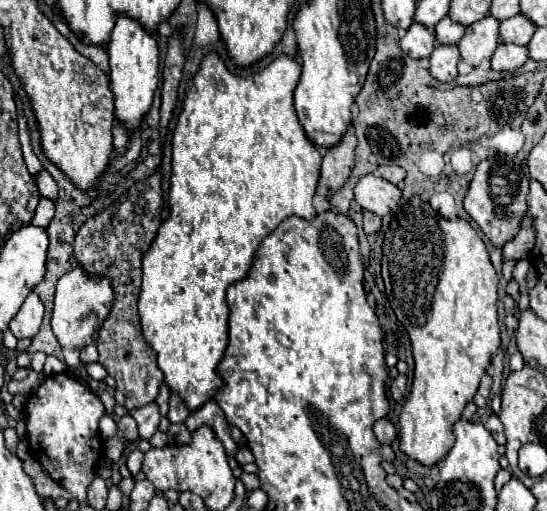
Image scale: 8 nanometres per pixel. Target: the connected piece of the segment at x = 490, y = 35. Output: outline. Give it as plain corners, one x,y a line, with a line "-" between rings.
486,16
480,22
468,26
464,38
458,42
462,60
466,60
472,66
478,66
482,60
490,58
500,42
498,28
500,20
494,20
494,16

